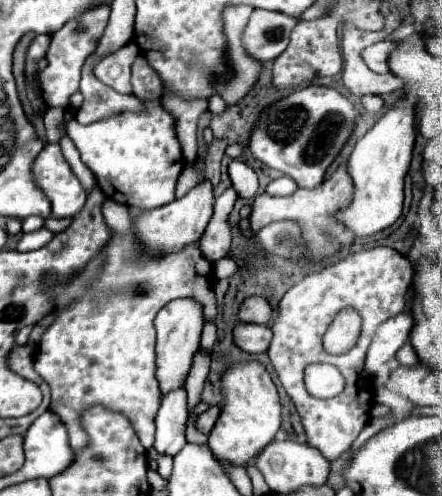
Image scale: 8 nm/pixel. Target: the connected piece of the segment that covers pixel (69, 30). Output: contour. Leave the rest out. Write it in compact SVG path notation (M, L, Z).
M102 3L102 5L96 5L94 9L84 11L80 17L70 19L62 29L58 29L56 33L52 33L52 41L50 41L48 51L46 51L48 65L38 73L42 99L44 99L44 103L48 107L68 109L72 93L78 91L80 69L82 69L86 57L94 53L94 49L96 49L96 45L98 45L104 29L106 29L108 17L110 17L110 5Z

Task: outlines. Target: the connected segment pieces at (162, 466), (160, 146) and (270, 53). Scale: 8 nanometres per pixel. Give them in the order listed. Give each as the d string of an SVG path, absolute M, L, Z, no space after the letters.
M153 447L148 450L148 455L155 459L158 465L157 472L165 479L169 479L173 469L173 457L160 455Z
M148 101L142 113L122 113L92 125L81 125L72 119L66 124L66 133L108 199L146 211L176 199L176 179L186 161L174 133L174 119L158 101Z
M256 9L244 33L246 51L260 61L276 59L288 47L288 39L296 21L298 19L286 17L284 13L260 13Z

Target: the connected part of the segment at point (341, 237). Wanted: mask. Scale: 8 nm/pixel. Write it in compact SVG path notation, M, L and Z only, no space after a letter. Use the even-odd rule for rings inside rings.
M342 165L330 179L326 179L322 185L318 185L314 189L296 189L296 193L292 193L288 197L272 197L268 193L256 195L256 199L252 201L250 227L256 233L258 229L262 229L262 225L268 225L270 221L280 221L280 219L302 221L302 235L306 237L306 245L310 245L310 253L306 253L306 259L318 261L318 259L330 257L336 251L340 251L342 247L350 245L354 239L354 237L350 237L350 233L346 233L346 229L342 229L342 225L338 225L332 219L334 209L342 209L342 205L346 205L346 201L350 201L352 189L354 187L350 185L350 179L346 177L346 169ZM324 239L334 241L336 247L324 247Z

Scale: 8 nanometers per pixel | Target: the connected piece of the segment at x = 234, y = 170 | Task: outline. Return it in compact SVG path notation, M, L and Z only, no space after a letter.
M234 159L228 165L228 175L230 175L232 187L234 187L234 191L238 193L240 199L252 199L256 195L256 191L258 191L258 177L246 163Z

